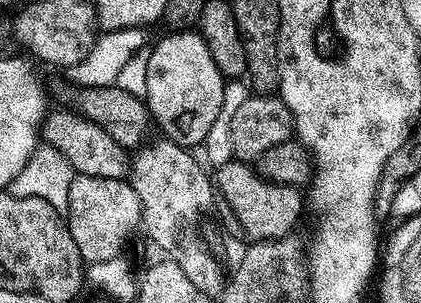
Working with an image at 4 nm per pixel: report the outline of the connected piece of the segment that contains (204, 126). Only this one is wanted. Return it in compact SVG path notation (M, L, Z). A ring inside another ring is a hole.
M173 31L167 34L156 45L150 48L150 62L146 66L146 101L151 119L161 128L163 135L176 144L192 150L203 145L206 134L210 134L210 126L214 126L214 118L218 118L218 110L222 110L222 94L226 77L214 66L214 58L210 58L210 50L206 50L206 42L199 31Z

